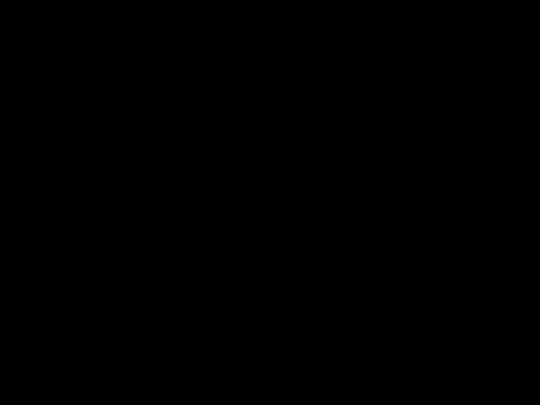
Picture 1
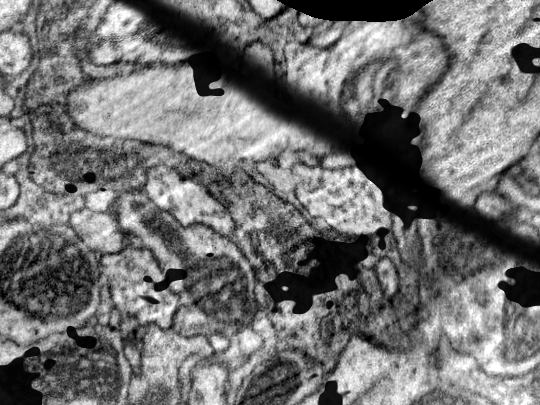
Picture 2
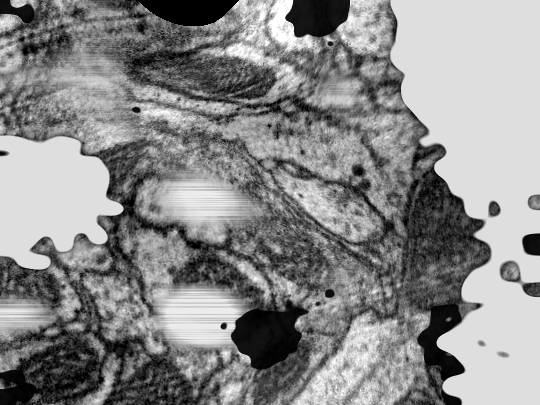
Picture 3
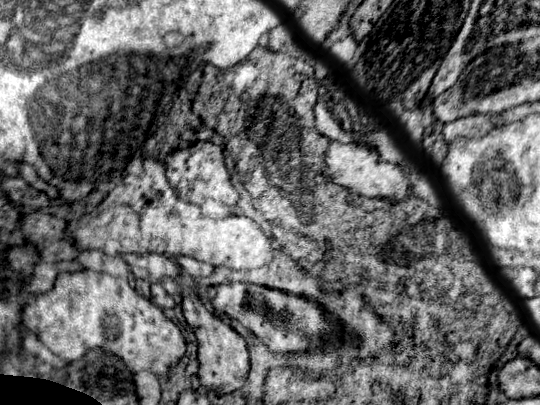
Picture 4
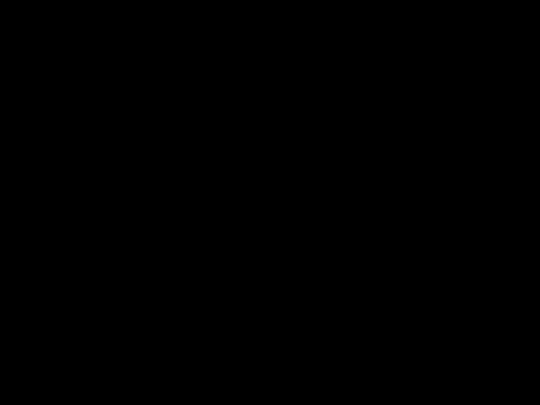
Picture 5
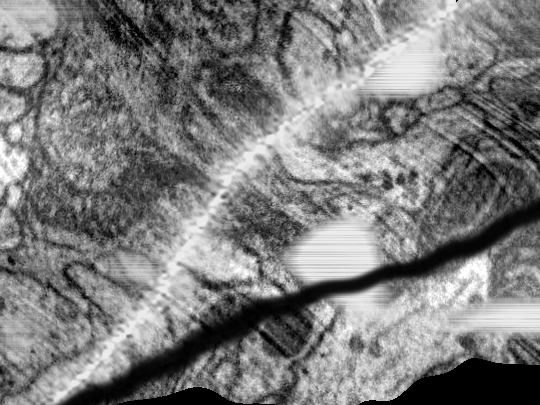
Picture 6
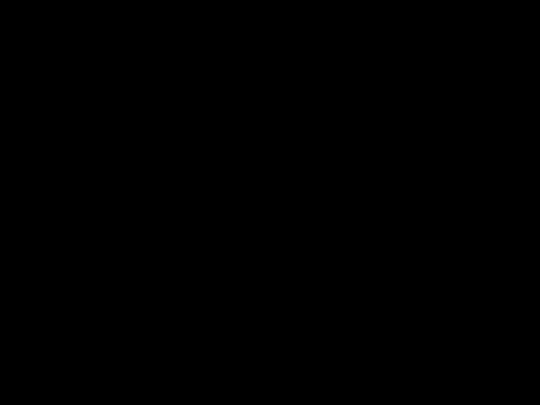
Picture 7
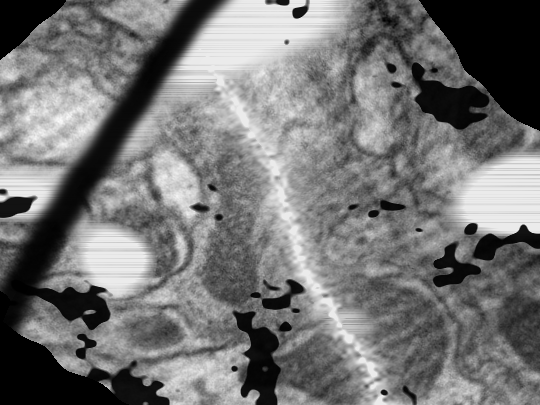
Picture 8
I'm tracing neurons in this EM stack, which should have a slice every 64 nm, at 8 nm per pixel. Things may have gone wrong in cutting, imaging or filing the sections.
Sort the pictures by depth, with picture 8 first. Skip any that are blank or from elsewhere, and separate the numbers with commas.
8, 6, 4, 3, 2

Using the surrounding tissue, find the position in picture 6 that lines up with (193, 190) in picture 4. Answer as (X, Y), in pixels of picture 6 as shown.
(359, 199)

